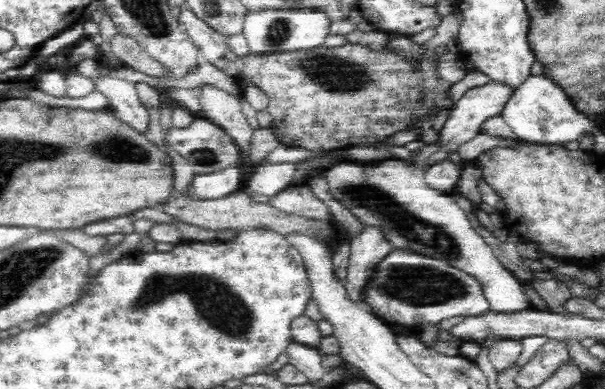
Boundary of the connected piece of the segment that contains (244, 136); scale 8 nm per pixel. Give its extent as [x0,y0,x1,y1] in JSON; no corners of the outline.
[198,85,253,163]

